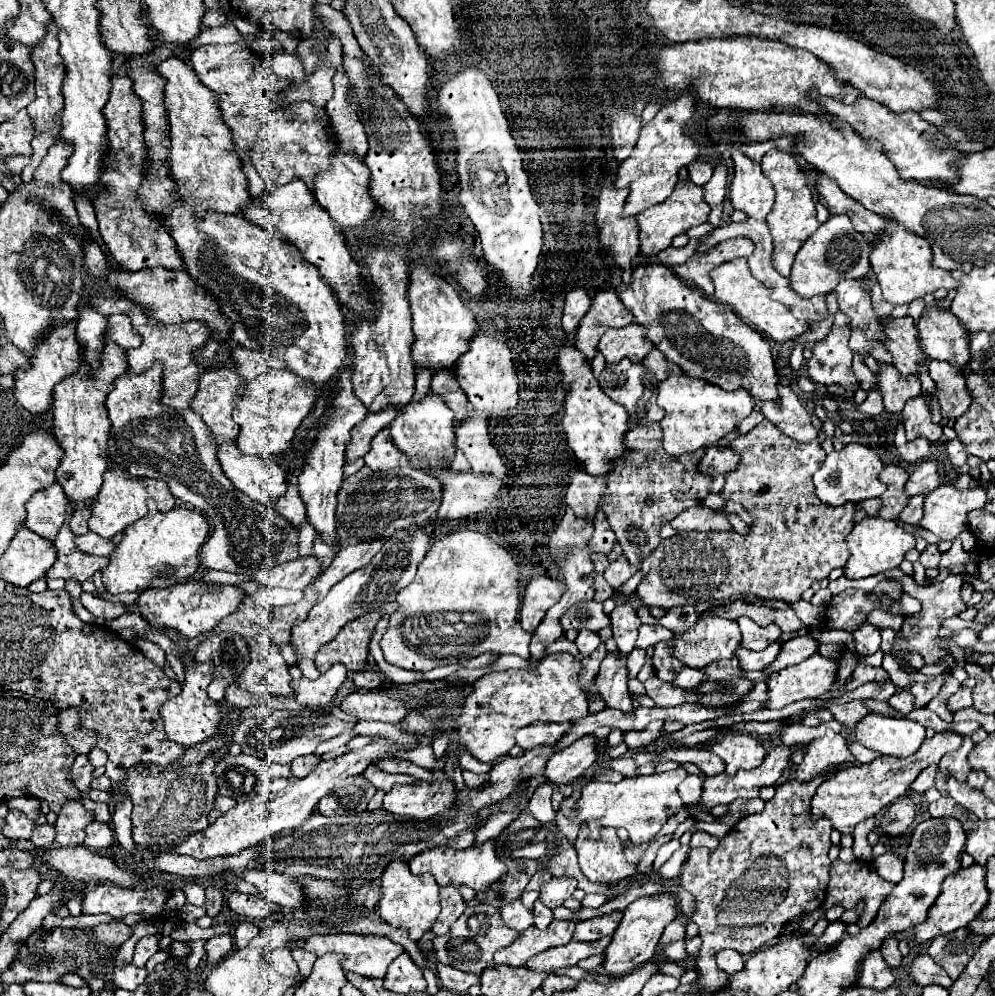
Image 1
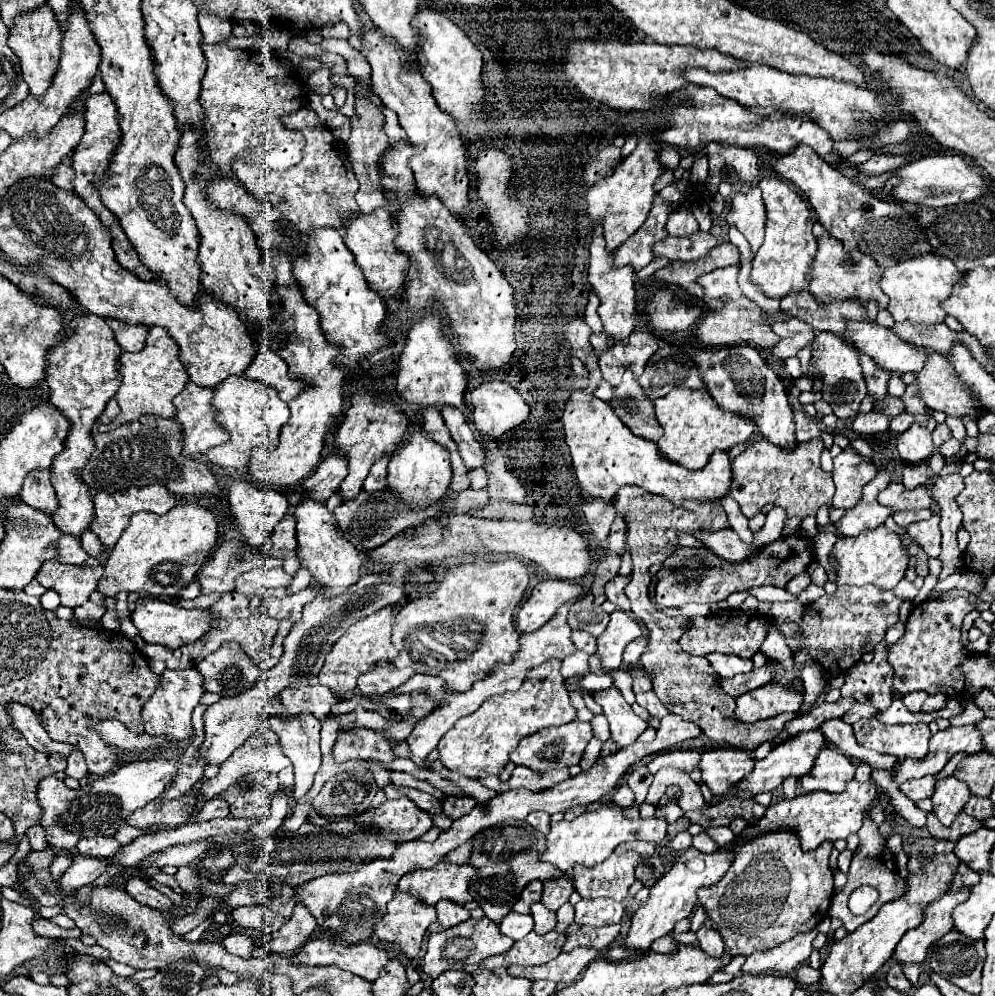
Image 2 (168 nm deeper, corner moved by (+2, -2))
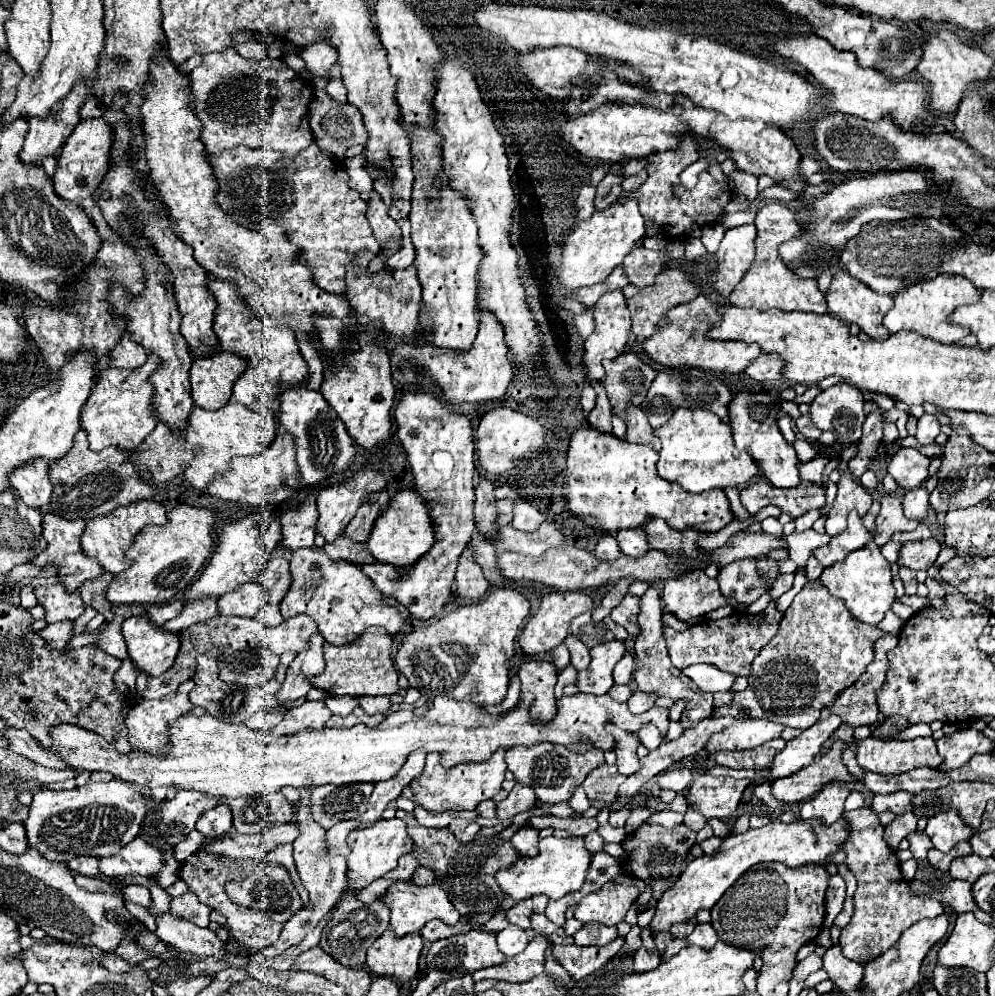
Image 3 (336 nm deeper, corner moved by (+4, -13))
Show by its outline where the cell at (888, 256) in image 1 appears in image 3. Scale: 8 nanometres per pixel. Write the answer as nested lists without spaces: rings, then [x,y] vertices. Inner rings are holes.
[[[937,275],[931,281],[921,281],[909,287],[903,287],[893,299],[895,305],[887,311],[883,325],[889,329],[889,333],[899,333],[903,329],[907,331],[915,331],[927,339],[935,339],[939,343],[953,343],[963,339],[965,335],[969,335],[969,331],[965,327],[947,323],[947,317],[951,315],[951,311],[959,305],[971,305],[975,301],[979,301],[979,291],[973,287],[971,281],[963,279],[961,275]]]

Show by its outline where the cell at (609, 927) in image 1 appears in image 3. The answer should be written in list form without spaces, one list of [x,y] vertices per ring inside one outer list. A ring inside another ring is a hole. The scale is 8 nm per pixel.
[[[617,937],[615,941],[603,945],[603,947],[579,947],[575,943],[571,945],[553,945],[553,957],[555,961],[573,977],[583,979],[595,971],[599,971],[611,957],[619,953],[625,939]]]

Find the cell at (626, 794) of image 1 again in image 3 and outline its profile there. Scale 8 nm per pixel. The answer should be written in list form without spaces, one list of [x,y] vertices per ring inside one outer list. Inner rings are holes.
[[[545,837],[539,841],[539,855],[535,857],[523,857],[519,859],[513,867],[509,869],[501,869],[495,879],[501,885],[501,889],[509,895],[509,899],[501,905],[503,909],[513,907],[515,903],[519,903],[525,897],[531,895],[547,895],[549,899],[559,899],[571,891],[577,891],[583,887],[585,877],[589,873],[589,865],[591,865],[593,853],[585,847],[585,839],[583,837],[567,837],[567,839],[559,839],[559,837]]]

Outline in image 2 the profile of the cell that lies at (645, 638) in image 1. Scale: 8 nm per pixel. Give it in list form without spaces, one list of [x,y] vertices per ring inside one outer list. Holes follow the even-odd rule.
[[[639,636],[637,640],[633,640],[623,652],[623,668],[629,668],[629,666],[637,664],[641,654],[645,652],[645,648],[647,648],[647,636]]]

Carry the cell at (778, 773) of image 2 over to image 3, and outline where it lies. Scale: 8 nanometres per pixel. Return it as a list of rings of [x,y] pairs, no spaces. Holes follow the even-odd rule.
[[[835,741],[825,753],[817,753],[811,765],[803,767],[795,775],[773,779],[771,781],[771,793],[781,803],[797,803],[803,799],[809,799],[811,795],[819,793],[825,783],[831,781],[855,781],[847,767],[841,761],[843,747],[855,747],[853,743],[839,743]]]

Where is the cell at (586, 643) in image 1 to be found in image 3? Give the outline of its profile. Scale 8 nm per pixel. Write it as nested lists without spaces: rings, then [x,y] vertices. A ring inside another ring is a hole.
[[[569,635],[565,639],[567,647],[569,647],[569,653],[571,653],[571,663],[577,671],[583,671],[587,665],[589,665],[589,649],[575,637],[575,635]]]

